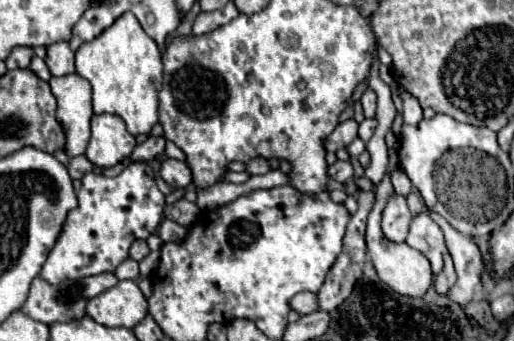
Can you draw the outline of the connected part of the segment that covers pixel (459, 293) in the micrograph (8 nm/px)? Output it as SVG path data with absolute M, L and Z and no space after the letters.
M429 213L431 219L443 229L445 243L449 253L453 255L455 261L455 273L457 281L455 285L447 291L447 297L459 305L467 305L473 297L475 287L481 283L481 273L483 273L483 257L477 245L471 241L469 235L461 235L455 231L443 217L437 213Z

